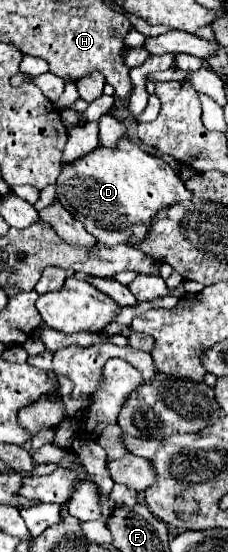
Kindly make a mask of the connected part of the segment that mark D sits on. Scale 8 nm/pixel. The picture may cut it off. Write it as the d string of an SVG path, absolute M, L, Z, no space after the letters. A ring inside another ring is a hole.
M124 139L124 143L118 143L114 149L98 147L92 155L88 155L88 159L64 165L56 181L56 189L56 197L62 207L72 211L90 235L108 247L138 247L148 235L158 211L168 209L178 201L192 199L192 191L184 187L184 181L168 163L142 151L130 139Z

